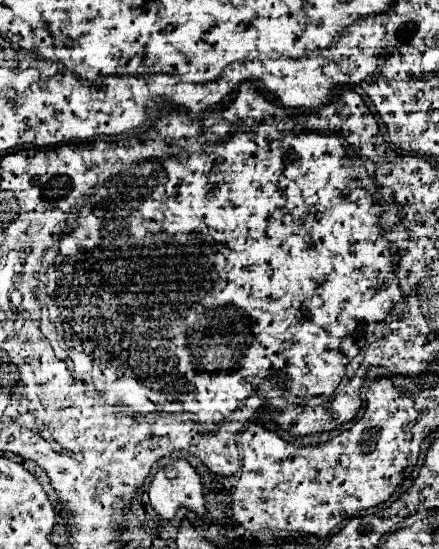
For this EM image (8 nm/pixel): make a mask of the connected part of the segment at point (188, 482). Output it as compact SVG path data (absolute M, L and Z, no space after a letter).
M177 459L171 467L155 473L149 485L149 501L155 513L165 521L173 519L179 507L193 511L199 519L205 517L201 477L185 459Z

